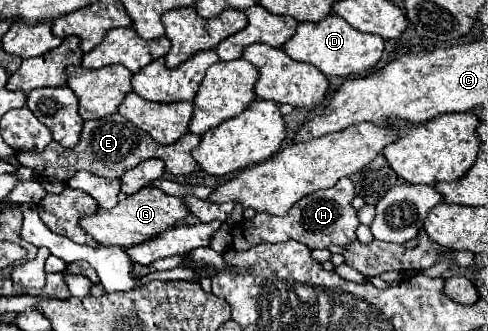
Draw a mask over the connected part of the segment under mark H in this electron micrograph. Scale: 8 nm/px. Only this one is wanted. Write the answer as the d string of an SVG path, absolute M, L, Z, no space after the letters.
M350 178L338 180L334 188L326 188L314 194L304 196L298 204L290 208L284 216L270 216L266 212L256 214L252 220L242 220L242 224L232 228L232 246L236 250L250 250L252 246L258 246L262 242L278 244L286 240L298 240L312 248L330 248L330 246L346 246L356 240L356 228L358 228L358 214L352 208L352 198L356 196L354 184Z

